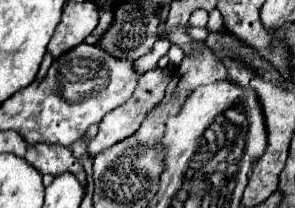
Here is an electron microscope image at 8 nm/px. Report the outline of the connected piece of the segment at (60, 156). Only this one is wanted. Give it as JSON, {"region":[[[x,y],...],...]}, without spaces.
{"region":[[[35,143],[27,147],[25,159],[35,165],[43,175],[61,175],[63,171],[71,171],[79,177],[81,183],[85,183],[85,171],[81,163],[73,157],[69,147],[63,145],[51,145],[51,143]]]}

